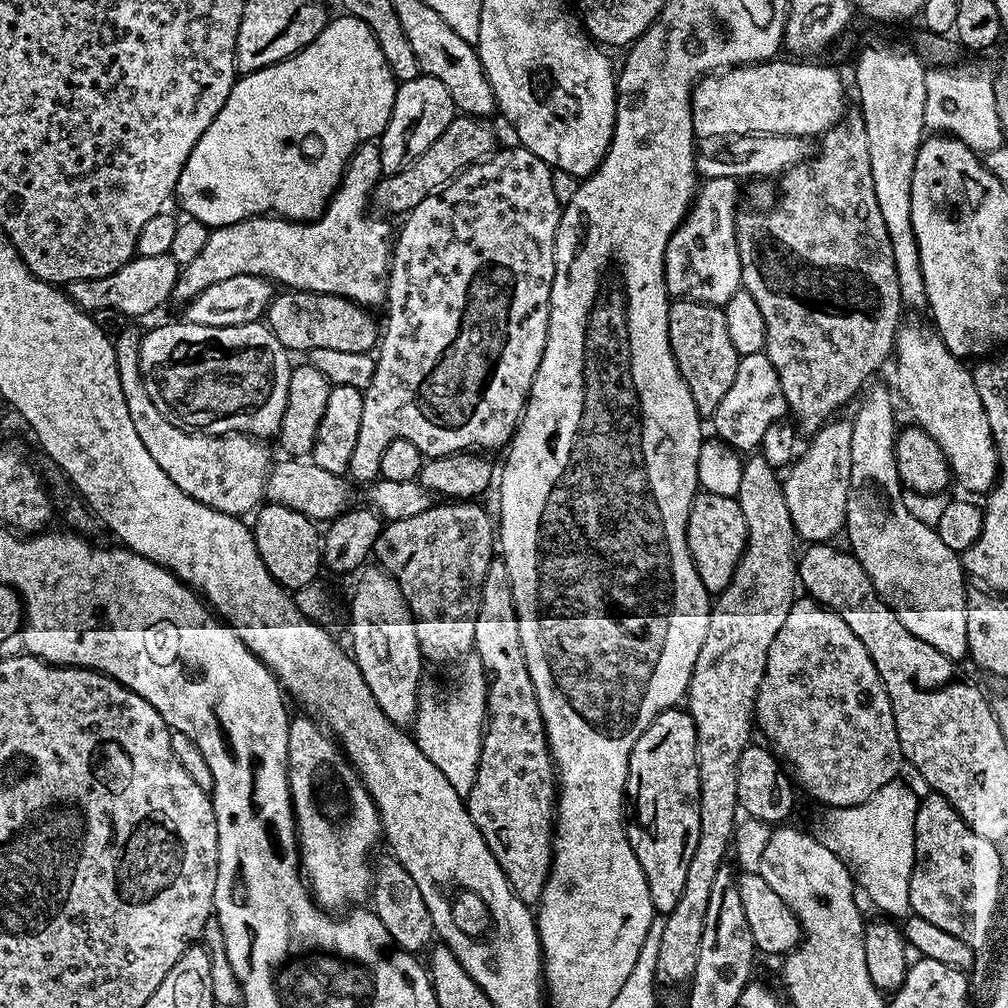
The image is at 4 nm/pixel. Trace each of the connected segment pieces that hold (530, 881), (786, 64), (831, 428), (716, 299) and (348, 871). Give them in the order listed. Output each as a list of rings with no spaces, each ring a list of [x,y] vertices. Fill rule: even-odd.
[[[502,558],[493,559],[490,570],[486,570],[480,611],[475,622],[472,639],[474,652],[488,676],[488,719],[484,726],[484,745],[478,762],[478,774],[474,778],[474,790],[470,790],[466,798],[468,813],[474,826],[478,826],[482,838],[486,838],[490,854],[498,858],[498,866],[502,866],[502,874],[506,874],[514,894],[522,903],[536,906],[539,905],[540,895],[552,869],[558,777],[544,733],[542,714],[538,710],[534,682],[530,682],[530,670],[526,670],[526,658],[522,654],[510,570],[506,570],[506,562]]]
[[[777,58],[762,64],[746,64],[719,74],[709,74],[696,81],[692,89],[692,130],[697,137],[712,140],[715,136],[735,138],[750,134],[778,134],[779,136],[807,136],[819,138],[829,132],[846,115],[844,84],[832,68],[820,62],[797,62]]]
[[[833,419],[825,423],[819,432],[815,433],[812,445],[799,453],[798,459],[787,469],[783,477],[784,497],[786,498],[786,510],[790,510],[790,518],[796,527],[797,537],[804,542],[828,542],[832,536],[841,535],[844,532],[844,519],[846,518],[846,498],[850,490],[850,434],[851,423],[847,419]]]
[[[731,176],[704,180],[699,185],[694,197],[694,203],[689,207],[684,220],[674,230],[670,242],[666,246],[664,255],[664,281],[669,297],[676,300],[693,300],[699,304],[722,306],[734,298],[734,294],[741,291],[742,266],[738,254],[738,242],[736,241],[736,184]]]
[[[293,715],[288,721],[288,794],[292,798],[292,814],[296,818],[302,872],[317,905],[328,910],[348,910],[353,906],[363,905],[369,899],[374,864],[368,859],[371,858],[376,843],[381,843],[382,840],[380,815],[376,803],[370,798],[360,775],[349,764],[340,745],[331,735],[325,734],[311,716],[299,715]]]

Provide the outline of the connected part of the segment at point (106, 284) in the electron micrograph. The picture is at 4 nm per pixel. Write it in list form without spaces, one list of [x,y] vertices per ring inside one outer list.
[[[170,255],[158,258],[136,256],[109,276],[70,282],[66,285],[66,295],[89,314],[98,310],[118,310],[125,318],[148,316],[155,308],[172,300],[172,291],[180,277],[180,270],[181,265],[176,264]]]

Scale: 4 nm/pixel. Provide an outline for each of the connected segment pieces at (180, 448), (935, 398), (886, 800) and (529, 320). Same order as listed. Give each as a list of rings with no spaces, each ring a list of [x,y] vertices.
[[[121,327],[114,336],[118,382],[122,382],[122,394],[126,398],[126,410],[130,410],[130,419],[134,421],[134,430],[138,438],[142,438],[142,446],[146,446],[150,458],[162,466],[166,478],[170,478],[170,482],[174,482],[182,494],[222,514],[244,518],[247,512],[255,513],[265,499],[268,474],[274,463],[274,457],[264,445],[267,443],[263,439],[242,436],[237,432],[229,436],[183,432],[181,428],[166,422],[166,418],[158,414],[158,406],[150,402],[144,375],[140,372],[141,329],[128,327]]]
[[[905,323],[896,333],[896,388],[897,395],[902,396],[910,408],[913,420],[924,432],[930,434],[948,460],[949,471],[953,481],[959,486],[976,494],[986,494],[995,487],[999,477],[999,452],[993,442],[993,431],[990,430],[989,418],[978,395],[975,375],[961,365],[961,359],[950,354],[948,348],[940,340],[935,331],[919,328],[916,324]]]
[[[897,778],[886,782],[882,790],[878,790],[866,802],[846,806],[845,808],[828,808],[820,820],[818,838],[831,852],[835,852],[849,869],[854,873],[855,883],[859,891],[868,895],[868,900],[876,908],[881,908],[883,915],[888,918],[904,918],[912,912],[910,906],[910,874],[916,861],[914,854],[914,822],[920,800],[906,786],[903,780]]]
[[[519,146],[502,148],[493,151],[487,160],[482,160],[455,176],[446,187],[430,194],[430,198],[422,198],[422,202],[418,202],[418,206],[414,206],[414,210],[410,210],[403,217],[404,225],[395,233],[392,259],[388,266],[388,321],[385,324],[383,321],[382,324],[382,335],[379,337],[378,351],[375,353],[376,369],[372,384],[363,389],[362,427],[358,430],[358,443],[354,446],[354,454],[350,458],[347,471],[347,475],[353,481],[356,479],[361,486],[373,483],[380,476],[380,459],[390,442],[410,442],[418,446],[421,454],[428,458],[452,456],[455,452],[469,450],[484,450],[480,448],[503,449],[511,441],[512,434],[524,414],[528,392],[532,388],[534,374],[538,370],[546,346],[548,305],[554,282],[556,235],[562,206],[558,198],[554,198],[553,169],[549,168],[546,162],[542,162],[538,154]]]

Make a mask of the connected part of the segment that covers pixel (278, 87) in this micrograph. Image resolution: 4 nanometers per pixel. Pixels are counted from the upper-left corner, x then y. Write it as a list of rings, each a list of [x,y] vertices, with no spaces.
[[[340,14],[337,20],[336,17],[329,19],[322,34],[318,34],[318,38],[314,38],[314,42],[310,42],[304,48],[299,48],[293,56],[260,68],[256,72],[241,75],[237,79],[236,85],[230,90],[230,98],[226,98],[226,102],[222,106],[222,110],[218,110],[214,122],[210,122],[206,134],[202,134],[202,138],[198,138],[198,146],[194,146],[194,150],[190,150],[190,158],[186,158],[186,166],[182,166],[182,174],[176,183],[175,199],[177,201],[180,199],[181,206],[188,211],[185,213],[191,219],[207,224],[209,229],[221,228],[227,224],[251,220],[253,216],[269,214],[301,222],[318,220],[325,208],[328,207],[328,202],[336,193],[336,189],[340,187],[340,180],[344,176],[344,171],[348,169],[353,154],[363,144],[375,141],[384,132],[392,113],[397,87],[398,81],[392,75],[390,66],[370,30],[370,26],[366,26],[366,22],[347,14]]]

